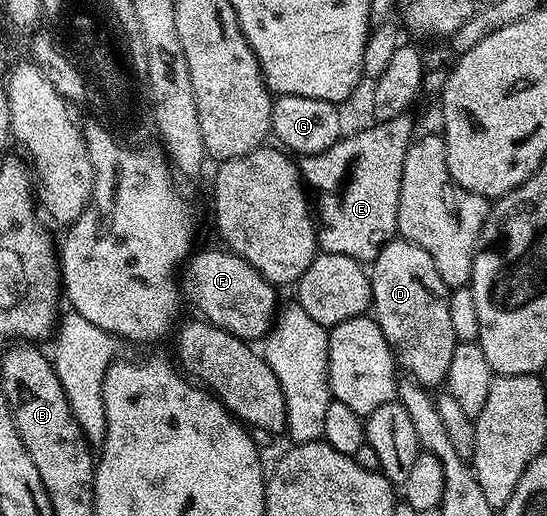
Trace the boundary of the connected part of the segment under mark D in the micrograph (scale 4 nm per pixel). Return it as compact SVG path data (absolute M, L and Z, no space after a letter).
M395 237L380 249L368 271L368 299L372 304L372 317L380 325L384 337L399 368L407 376L415 379L427 389L441 384L448 373L448 361L452 361L452 349L456 342L452 333L452 321L448 318L450 296L446 282L440 277L432 257L420 245L410 243L401 237Z

